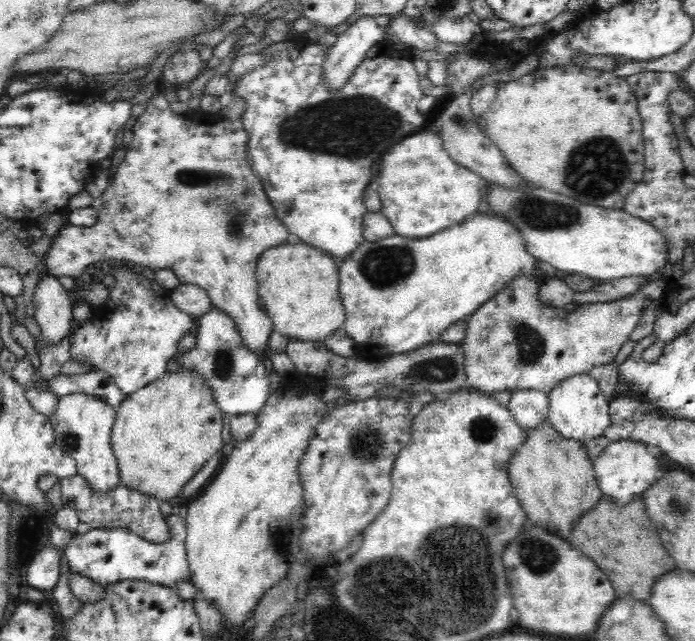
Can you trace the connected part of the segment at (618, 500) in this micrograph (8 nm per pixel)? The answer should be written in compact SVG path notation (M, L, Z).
M639 440L612 442L593 462L595 478L603 496L619 507L639 498L659 476L659 463L653 449Z

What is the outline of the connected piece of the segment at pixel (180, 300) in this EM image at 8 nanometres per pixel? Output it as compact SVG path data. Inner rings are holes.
M180 283L171 290L170 299L176 307L182 309L182 312L189 313L195 318L206 314L213 307L208 293L194 284Z

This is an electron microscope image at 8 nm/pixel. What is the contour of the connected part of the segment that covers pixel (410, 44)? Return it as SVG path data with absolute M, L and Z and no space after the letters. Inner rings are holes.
M402 14L394 16L392 22L386 25L383 29L386 35L386 40L389 42L404 43L409 50L430 50L434 52L438 48L440 39L432 33L432 30L418 27L417 24L412 23L412 20Z

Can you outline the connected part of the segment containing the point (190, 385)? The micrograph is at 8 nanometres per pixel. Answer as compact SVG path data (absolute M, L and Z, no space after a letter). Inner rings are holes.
M184 369L176 373L166 373L148 387L128 395L117 407L111 434L111 447L118 463L121 483L126 489L139 491L160 503L180 501L185 483L226 443L220 435L223 430L223 416L224 413L218 408L214 395L211 395L202 376Z

